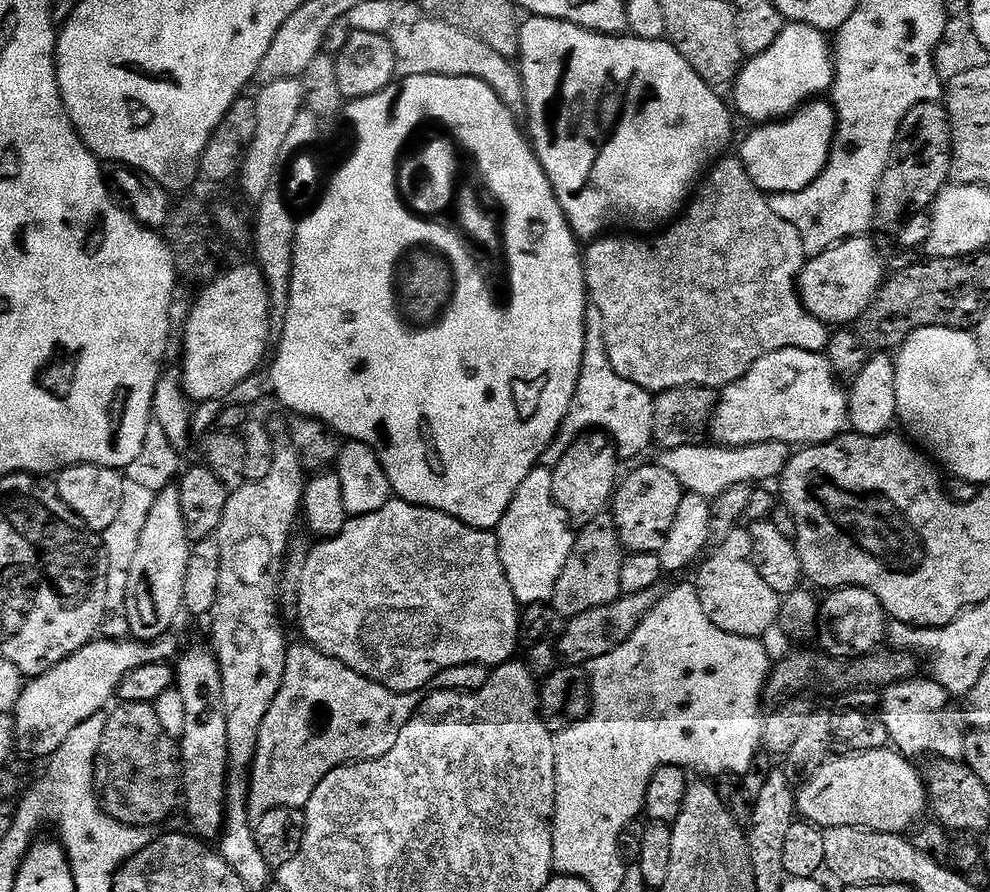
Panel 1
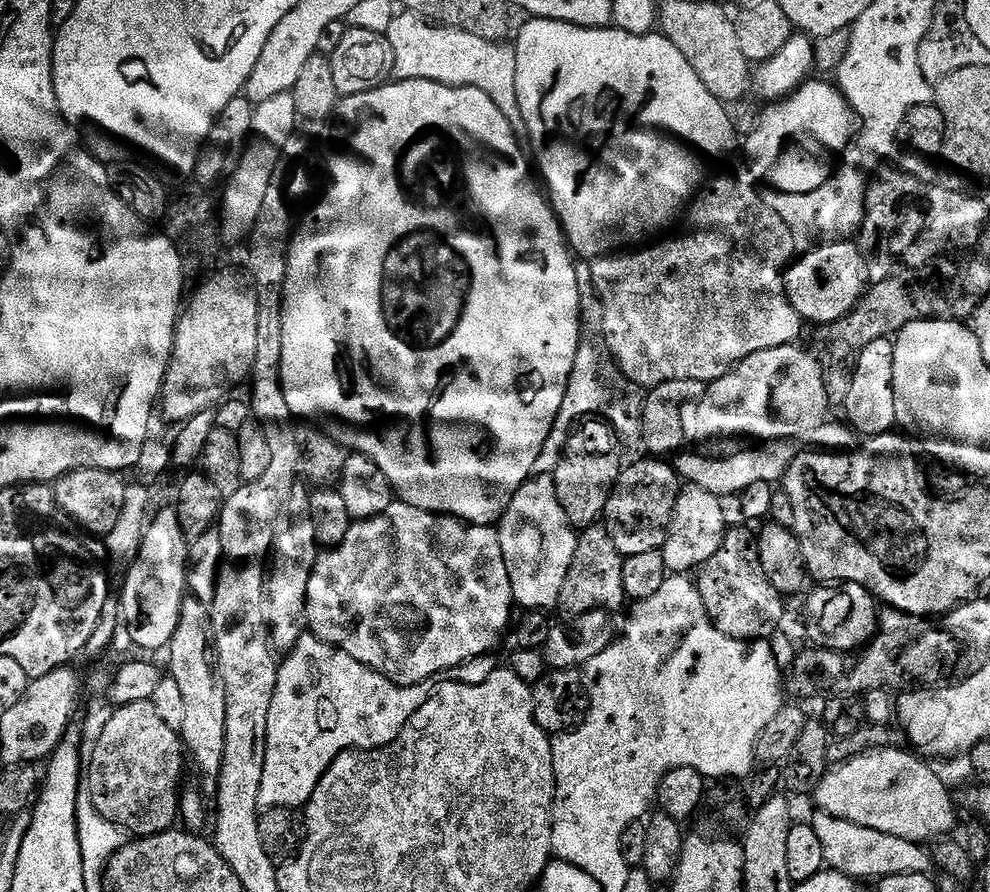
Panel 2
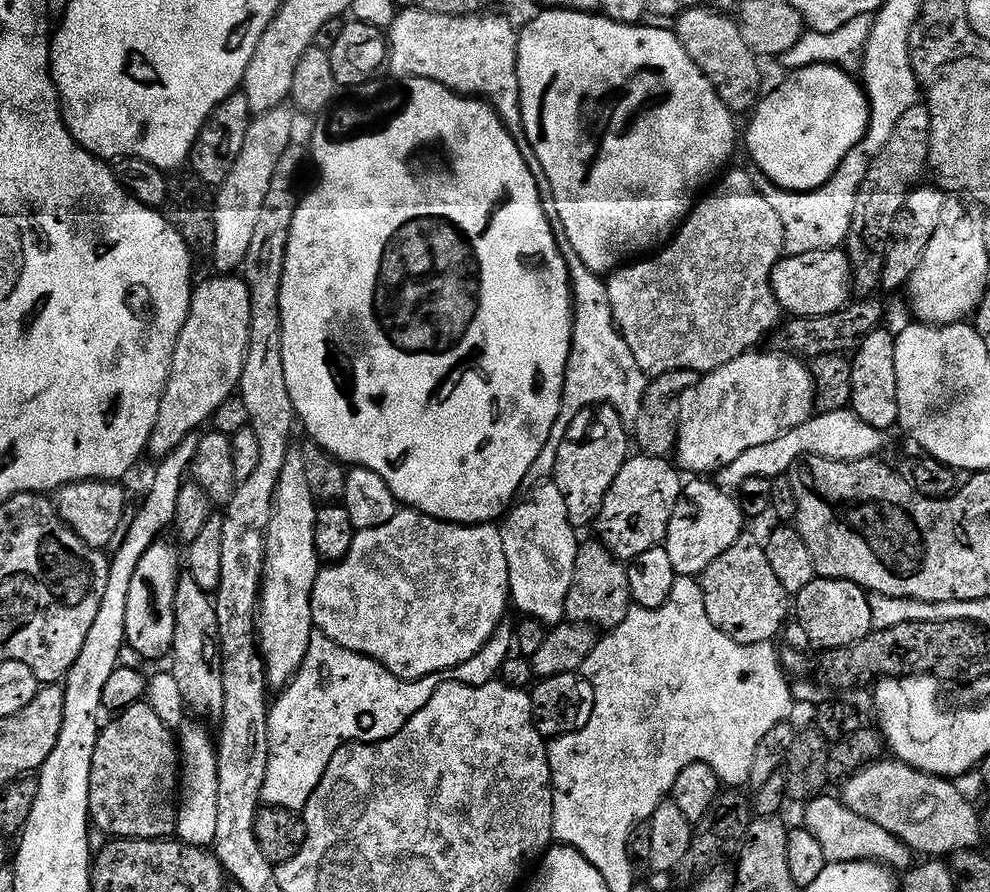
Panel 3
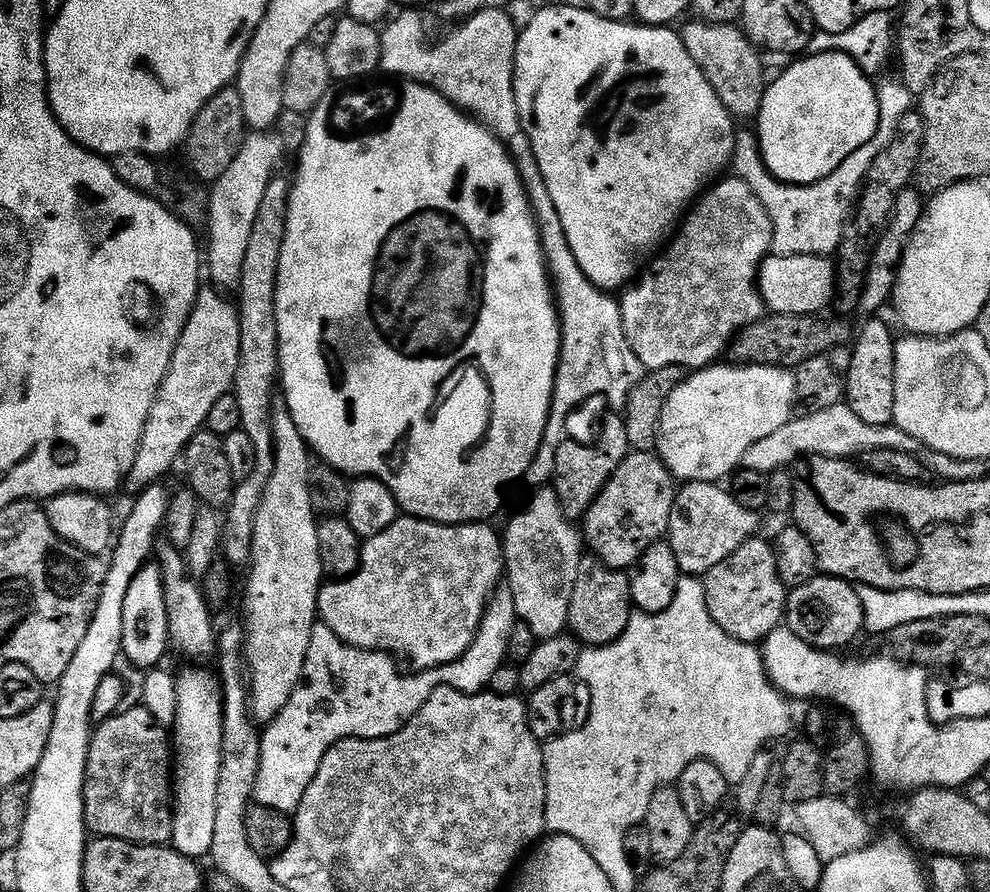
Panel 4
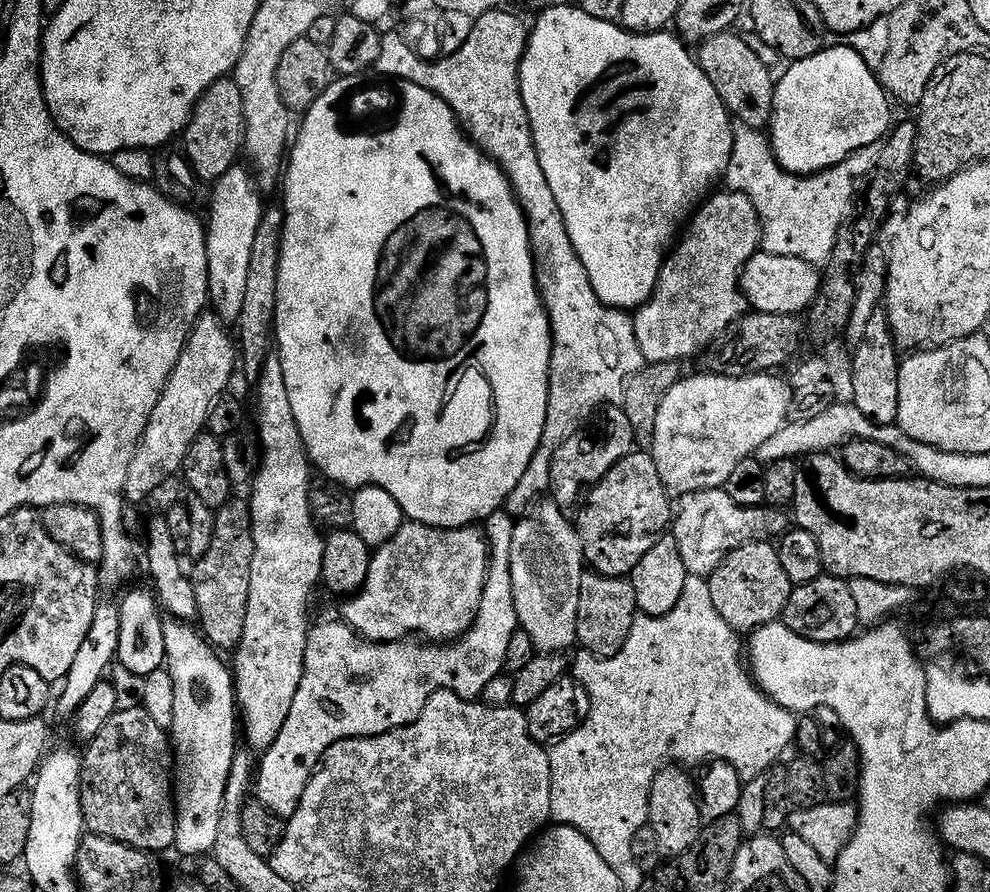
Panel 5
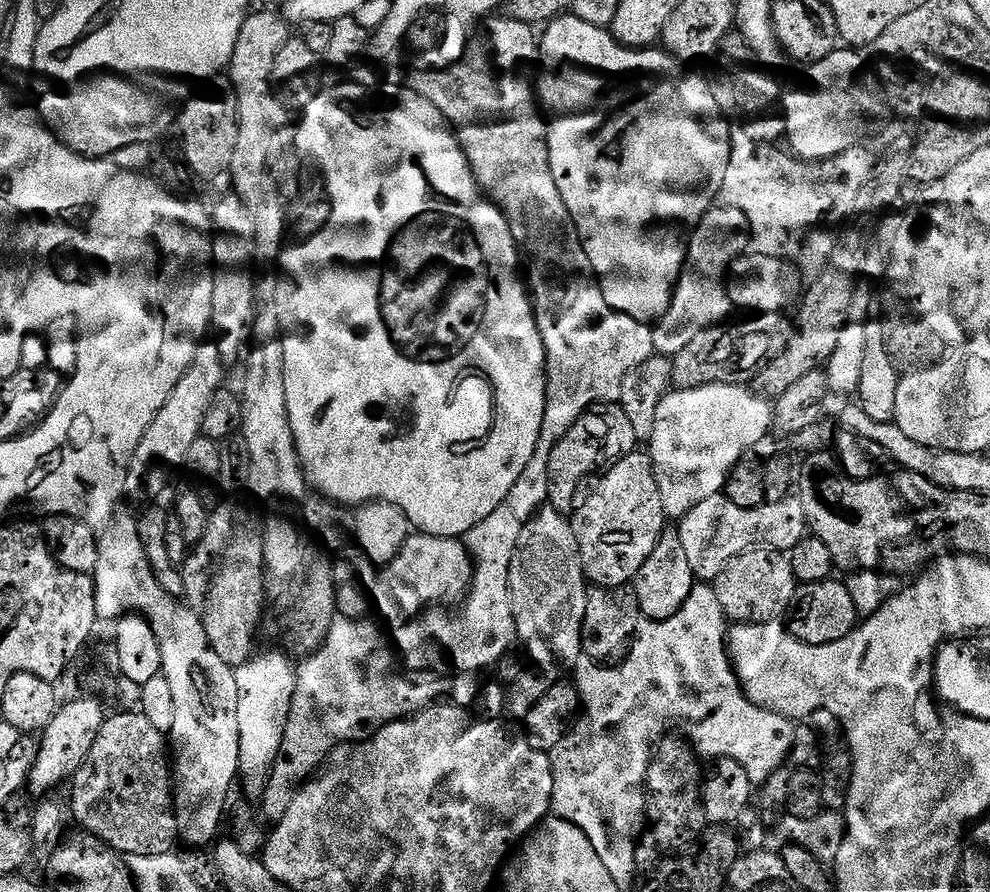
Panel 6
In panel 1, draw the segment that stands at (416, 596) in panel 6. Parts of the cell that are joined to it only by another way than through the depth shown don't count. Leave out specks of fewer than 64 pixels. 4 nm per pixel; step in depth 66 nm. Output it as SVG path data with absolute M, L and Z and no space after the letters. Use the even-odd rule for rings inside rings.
M393 498L386 506L382 506L382 510L374 510L374 514L362 514L349 518L339 534L316 542L313 548L307 549L307 554L308 558L298 577L300 593L296 596L296 612L300 615L300 628L304 631L303 639L313 644L319 652L333 656L335 660L341 660L358 674L386 686L391 692L420 692L431 685L435 676L451 668L457 668L463 664L495 666L509 663L515 657L512 655L516 652L516 644L521 643L521 609L514 598L514 590L510 590L510 582L502 566L495 531L472 528L445 512Z

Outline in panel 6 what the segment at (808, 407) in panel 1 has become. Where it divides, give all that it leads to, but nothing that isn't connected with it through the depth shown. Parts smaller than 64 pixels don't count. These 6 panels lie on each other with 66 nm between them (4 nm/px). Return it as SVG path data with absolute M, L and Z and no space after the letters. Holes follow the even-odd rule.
M707 384L669 391L658 406L650 441L654 478L658 482L658 494L662 494L665 517L682 517L698 506L698 502L721 495L733 468L747 457L744 455L755 444L763 442L764 435L772 432L772 410L773 405L763 395L744 384Z

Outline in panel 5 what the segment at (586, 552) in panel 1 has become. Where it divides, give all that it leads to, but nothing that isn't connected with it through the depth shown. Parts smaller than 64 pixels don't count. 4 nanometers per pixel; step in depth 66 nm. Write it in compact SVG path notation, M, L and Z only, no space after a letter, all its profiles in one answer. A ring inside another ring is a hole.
M585 571L578 594L578 630L576 631L576 644L583 651L593 652L601 658L618 654L622 646L626 646L626 638L630 638L630 630L634 626L637 615L636 595L631 579L623 576L601 576L598 572Z

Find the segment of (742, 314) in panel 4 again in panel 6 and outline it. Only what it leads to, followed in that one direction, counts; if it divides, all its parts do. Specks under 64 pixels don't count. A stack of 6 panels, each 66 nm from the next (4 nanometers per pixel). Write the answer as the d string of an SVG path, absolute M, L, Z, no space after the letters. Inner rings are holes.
M713 206L701 220L696 221L686 240L684 269L676 279L672 301L652 328L652 341L659 355L669 358L678 355L690 342L694 342L698 334L702 334L702 330L723 324L733 315L734 305L728 297L726 283L728 267L749 244L748 219L742 210Z

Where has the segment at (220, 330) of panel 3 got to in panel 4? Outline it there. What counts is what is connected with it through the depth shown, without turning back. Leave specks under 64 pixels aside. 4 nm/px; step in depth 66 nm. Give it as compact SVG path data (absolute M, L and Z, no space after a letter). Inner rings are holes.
M208 286L196 297L196 305L186 322L186 330L182 330L182 338L174 350L168 376L162 382L154 406L150 410L150 418L146 422L138 454L134 458L134 466L128 472L126 484L127 487L133 488L133 493L139 494L152 484L161 483L165 479L163 476L175 464L177 467L178 461L188 448L188 443L207 425L214 402L233 391L240 361L240 317L237 305L233 301L231 304L224 296L227 295L223 291Z

